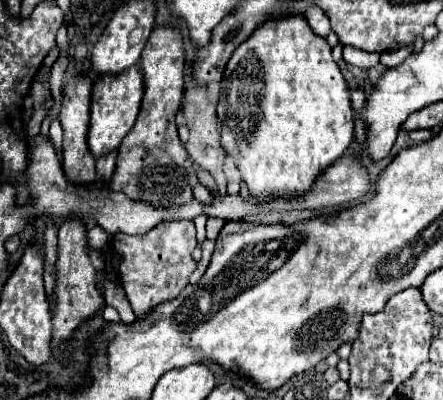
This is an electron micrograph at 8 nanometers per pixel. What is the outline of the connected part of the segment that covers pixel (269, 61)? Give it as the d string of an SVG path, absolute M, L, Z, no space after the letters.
M287 16L287 20L261 24L233 52L223 74L217 116L221 120L223 148L241 170L251 196L259 200L305 194L317 176L349 150L355 138L355 116L347 82L331 58L331 46L323 36L311 32L305 16Z

